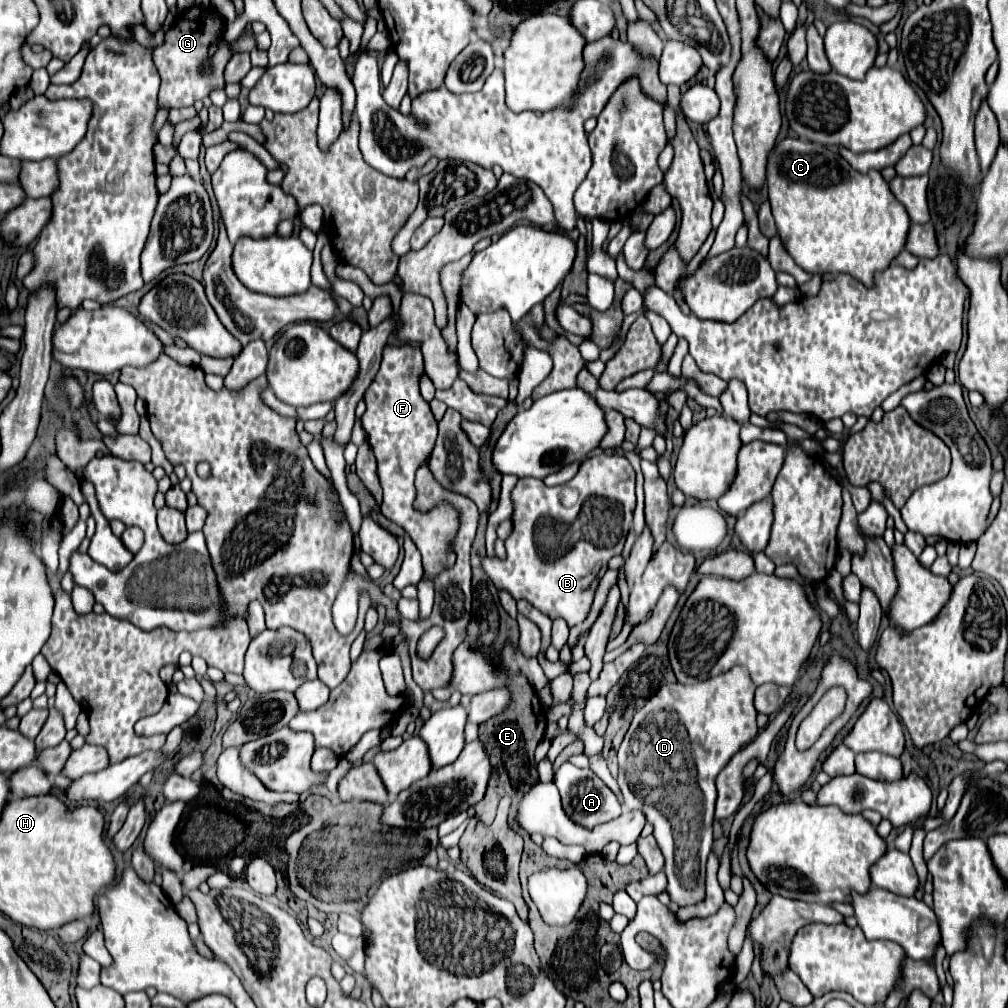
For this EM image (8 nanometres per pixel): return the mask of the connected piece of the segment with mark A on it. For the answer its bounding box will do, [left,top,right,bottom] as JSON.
[554,764,622,828]

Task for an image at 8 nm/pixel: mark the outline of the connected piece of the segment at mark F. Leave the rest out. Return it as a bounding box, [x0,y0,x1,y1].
[362,344,458,576]

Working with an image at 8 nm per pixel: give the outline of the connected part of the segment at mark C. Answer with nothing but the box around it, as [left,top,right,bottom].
[766,138,910,284]

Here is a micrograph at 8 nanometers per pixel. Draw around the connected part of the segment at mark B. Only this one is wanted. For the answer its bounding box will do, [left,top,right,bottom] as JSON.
[482,454,636,628]

